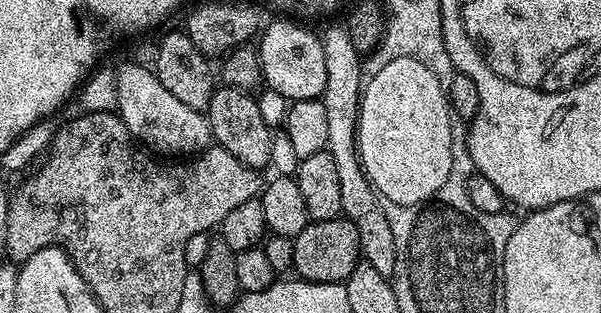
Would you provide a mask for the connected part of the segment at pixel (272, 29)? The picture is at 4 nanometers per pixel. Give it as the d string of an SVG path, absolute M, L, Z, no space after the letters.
M274 19L265 24L256 43L262 62L262 77L265 86L270 86L286 101L316 99L324 93L324 81L328 72L324 65L324 45L316 30L309 31L302 23L290 19Z

